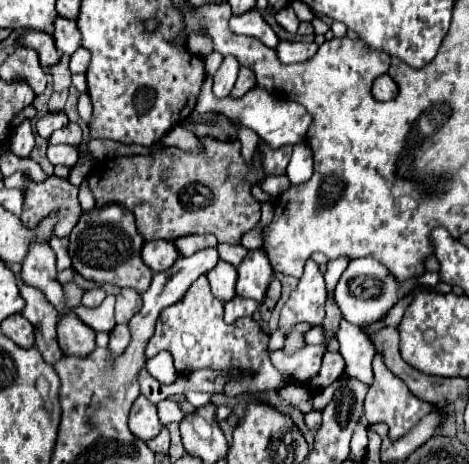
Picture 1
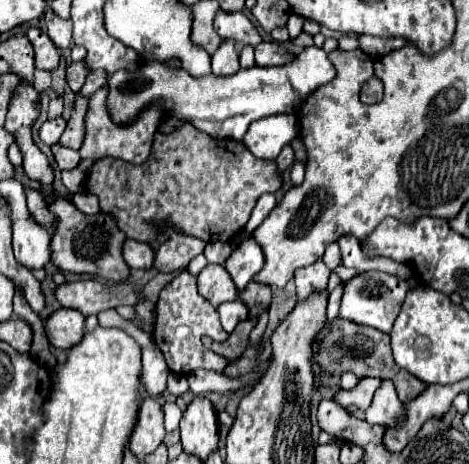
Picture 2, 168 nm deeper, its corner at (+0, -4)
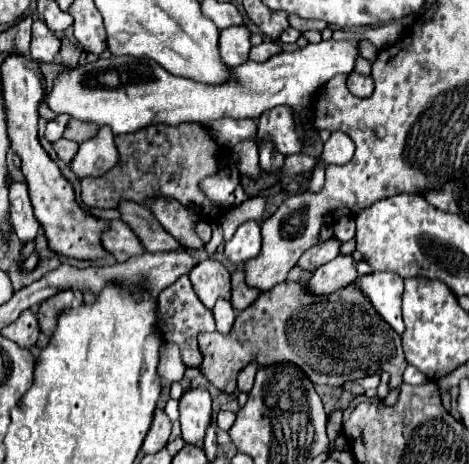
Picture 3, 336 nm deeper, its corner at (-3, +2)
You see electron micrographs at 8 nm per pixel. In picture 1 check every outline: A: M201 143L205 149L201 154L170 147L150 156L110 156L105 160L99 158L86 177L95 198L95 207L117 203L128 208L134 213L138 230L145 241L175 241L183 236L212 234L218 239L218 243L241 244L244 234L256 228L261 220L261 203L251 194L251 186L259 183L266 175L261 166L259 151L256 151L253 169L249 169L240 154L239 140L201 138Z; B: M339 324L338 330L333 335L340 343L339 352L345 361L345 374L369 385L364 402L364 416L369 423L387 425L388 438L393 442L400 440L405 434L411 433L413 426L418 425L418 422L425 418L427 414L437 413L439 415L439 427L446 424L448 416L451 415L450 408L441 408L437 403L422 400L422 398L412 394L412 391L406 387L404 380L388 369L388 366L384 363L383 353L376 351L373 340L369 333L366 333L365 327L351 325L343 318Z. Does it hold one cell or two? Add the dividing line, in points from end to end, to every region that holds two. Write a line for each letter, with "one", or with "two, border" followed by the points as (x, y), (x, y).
A: one
B: two, border (376, 351), (371, 362), (372, 381), (370, 385)

